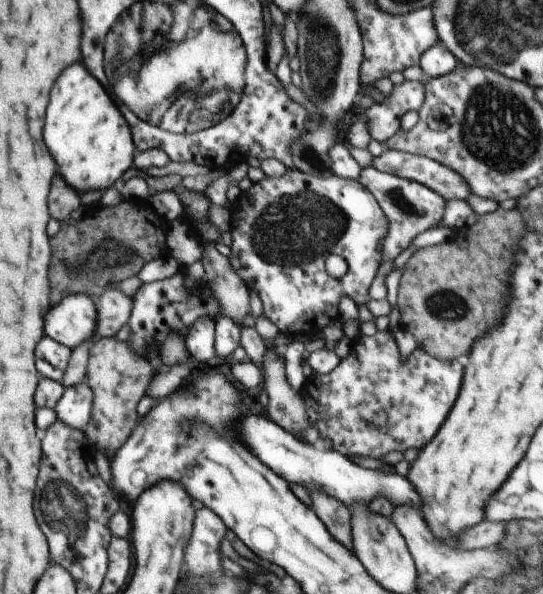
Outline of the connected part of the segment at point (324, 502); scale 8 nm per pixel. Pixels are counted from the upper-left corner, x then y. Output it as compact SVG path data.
M312 489L309 495L311 495L313 511L321 517L325 527L339 543L352 551L351 509L321 490Z

